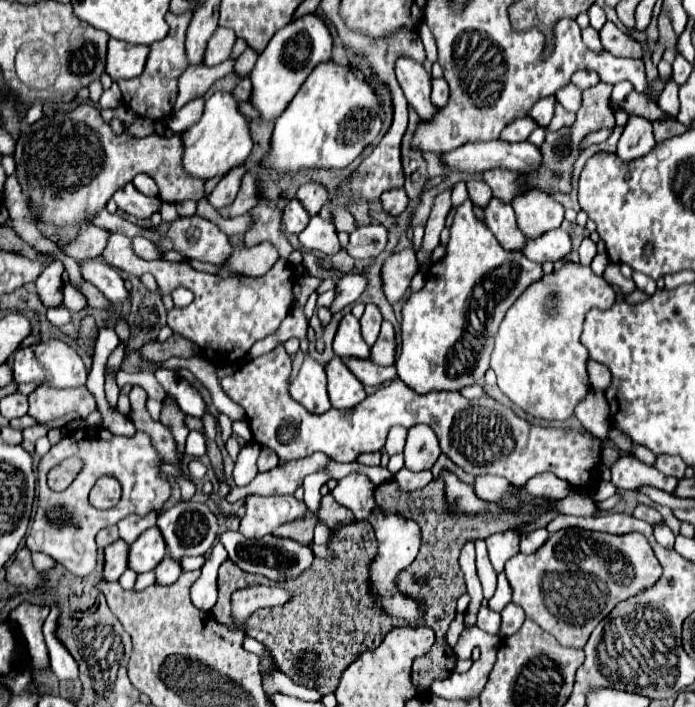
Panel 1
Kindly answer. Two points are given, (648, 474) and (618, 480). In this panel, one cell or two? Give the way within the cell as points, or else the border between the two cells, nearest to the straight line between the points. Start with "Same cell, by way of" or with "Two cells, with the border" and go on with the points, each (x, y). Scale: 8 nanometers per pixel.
Same cell, by way of (633, 481)

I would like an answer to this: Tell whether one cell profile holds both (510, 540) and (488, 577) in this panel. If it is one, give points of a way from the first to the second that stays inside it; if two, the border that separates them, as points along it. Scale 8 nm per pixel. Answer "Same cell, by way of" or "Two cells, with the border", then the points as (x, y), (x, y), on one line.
Two cells, with the border (485, 539), (490, 562), (493, 564), (493, 567), (495, 568), (495, 571), (498, 574)

